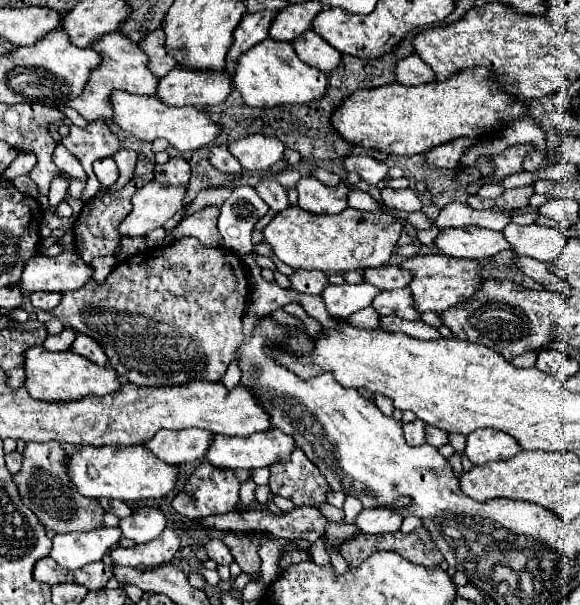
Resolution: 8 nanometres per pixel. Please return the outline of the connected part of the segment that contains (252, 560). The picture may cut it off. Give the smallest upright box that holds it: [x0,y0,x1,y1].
[207,530,259,578]

